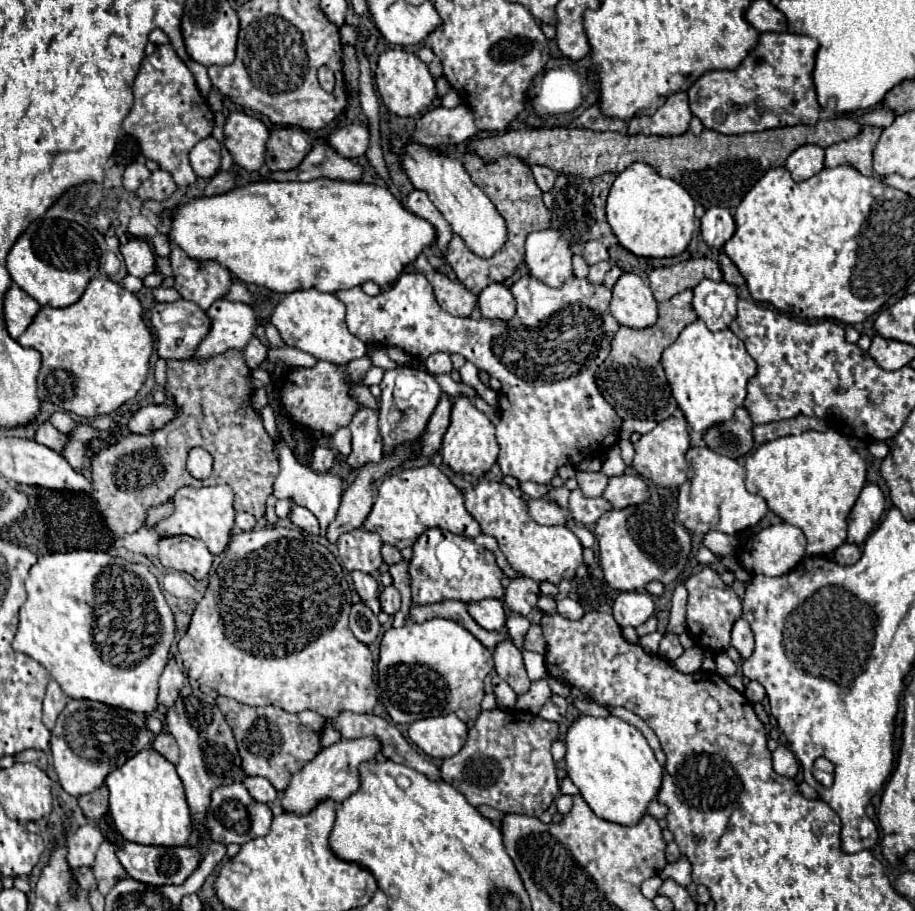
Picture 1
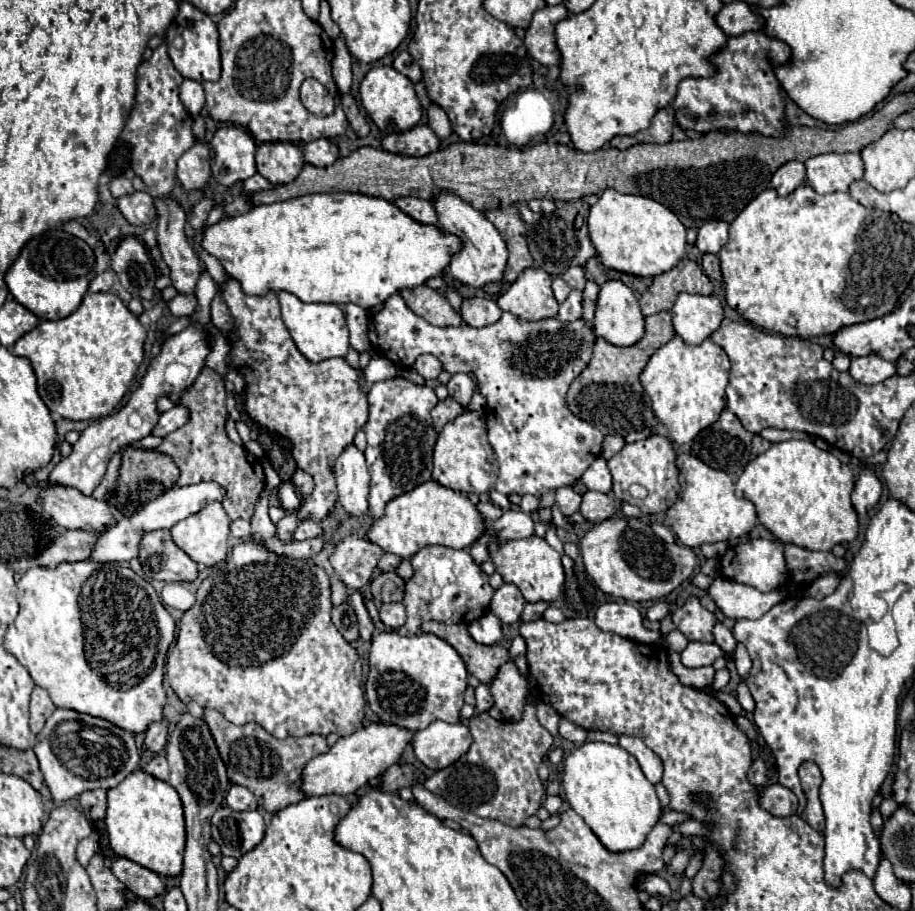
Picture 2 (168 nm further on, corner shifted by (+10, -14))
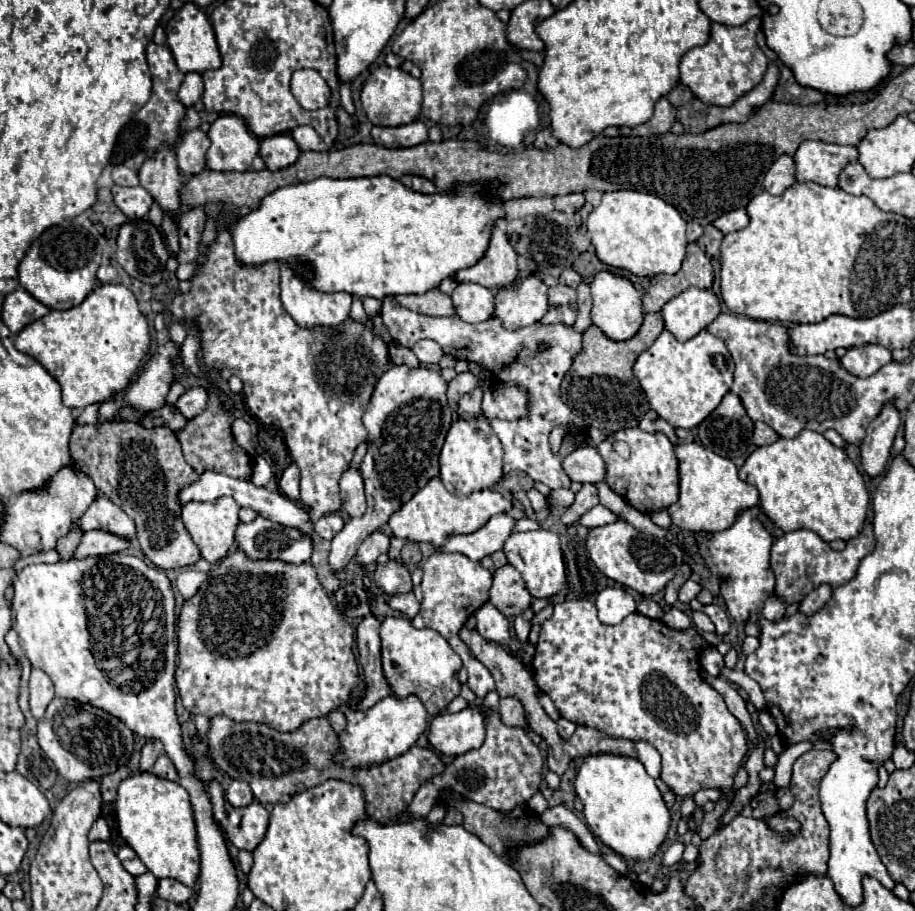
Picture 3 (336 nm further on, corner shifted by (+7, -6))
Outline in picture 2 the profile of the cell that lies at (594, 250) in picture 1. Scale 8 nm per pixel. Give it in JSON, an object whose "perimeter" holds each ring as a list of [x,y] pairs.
{"perimeter":[[[569,267],[565,273],[563,273],[563,279],[565,283],[571,287],[571,289],[583,289],[585,287],[585,275],[583,275],[583,267]]]}

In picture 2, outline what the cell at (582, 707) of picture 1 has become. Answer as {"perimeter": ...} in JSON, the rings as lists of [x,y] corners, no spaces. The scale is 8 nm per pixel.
{"perimeter":[[[621,735],[621,747],[625,751],[629,751],[641,771],[645,773],[645,777],[651,781],[651,783],[659,783],[661,777],[663,777],[663,765],[661,765],[661,759],[639,739],[639,737],[629,737],[629,735]]]}

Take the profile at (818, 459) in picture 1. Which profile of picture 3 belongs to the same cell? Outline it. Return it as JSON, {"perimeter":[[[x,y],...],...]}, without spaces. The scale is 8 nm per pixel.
{"perimeter":[[[800,431],[798,437],[786,439],[780,437],[772,445],[758,447],[744,463],[744,467],[739,469],[739,477],[742,481],[754,485],[760,493],[760,507],[762,511],[772,519],[776,527],[782,531],[796,531],[796,529],[810,529],[814,531],[820,539],[832,541],[832,539],[852,539],[856,537],[866,521],[868,513],[868,491],[864,485],[864,479],[856,465],[848,459],[848,455],[834,447],[830,441],[824,439],[824,435],[816,431]]]}

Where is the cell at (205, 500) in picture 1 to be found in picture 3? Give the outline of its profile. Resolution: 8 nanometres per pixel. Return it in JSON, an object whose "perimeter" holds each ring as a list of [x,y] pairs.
{"perimeter":[[[218,497],[210,503],[186,503],[182,507],[184,527],[192,535],[192,541],[196,543],[206,561],[216,563],[224,555],[228,555],[228,549],[234,545],[234,531],[238,527],[238,509],[238,503],[228,497]]]}

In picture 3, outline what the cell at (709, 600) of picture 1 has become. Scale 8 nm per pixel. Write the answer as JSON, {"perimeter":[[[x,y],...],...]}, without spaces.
{"perimeter":[[[692,611],[692,623],[698,631],[708,631],[708,633],[714,633],[714,623],[710,621],[710,617],[702,611]]]}

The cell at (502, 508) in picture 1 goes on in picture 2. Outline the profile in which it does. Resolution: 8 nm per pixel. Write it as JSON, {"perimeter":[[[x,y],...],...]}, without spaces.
{"perimeter":[[[527,537],[527,539],[517,539],[517,541],[509,541],[501,547],[495,547],[493,563],[495,563],[497,573],[503,577],[503,581],[515,583],[529,603],[537,603],[537,601],[553,603],[559,599],[563,581],[565,581],[561,555],[553,547],[549,547],[549,543],[545,539]]]}

